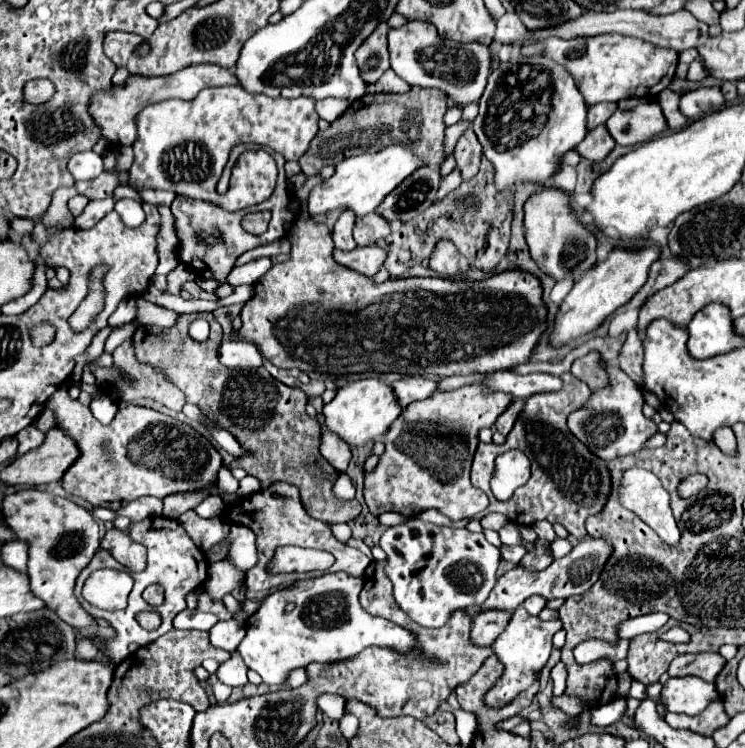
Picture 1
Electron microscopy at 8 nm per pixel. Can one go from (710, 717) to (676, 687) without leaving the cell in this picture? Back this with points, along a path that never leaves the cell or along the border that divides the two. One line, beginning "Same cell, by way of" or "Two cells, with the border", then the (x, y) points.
Two cells, with the border (666, 713), (681, 713), (694, 716), (705, 710), (706, 705), (709, 705), (714, 699), (720, 697)

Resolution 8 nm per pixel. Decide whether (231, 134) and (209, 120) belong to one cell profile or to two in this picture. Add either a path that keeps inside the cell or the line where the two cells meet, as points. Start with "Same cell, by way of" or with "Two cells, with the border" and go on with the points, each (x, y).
Same cell, by way of (220, 124)

